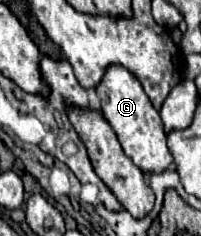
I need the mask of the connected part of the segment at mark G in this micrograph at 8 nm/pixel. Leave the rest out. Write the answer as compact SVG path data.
M110 66L96 88L102 100L102 112L112 130L116 132L124 152L134 160L134 164L146 174L158 174L168 170L172 164L172 154L166 146L166 134L162 128L162 120L158 110L152 106L150 98L142 90L142 84L124 68L124 66Z

